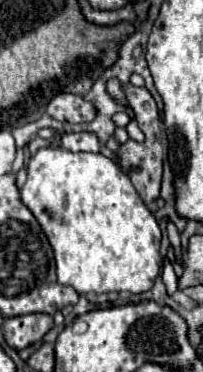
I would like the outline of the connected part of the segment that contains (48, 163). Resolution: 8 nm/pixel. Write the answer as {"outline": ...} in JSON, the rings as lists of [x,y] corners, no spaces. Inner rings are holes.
{"outline":[[[62,146],[40,148],[28,162],[28,180],[22,186],[22,202],[40,222],[50,240],[56,260],[58,282],[76,288],[78,294],[104,294],[104,292],[144,292],[150,290],[162,268],[160,256],[160,228],[154,214],[146,208],[130,178],[122,168],[102,156],[90,152],[70,152]]]}

